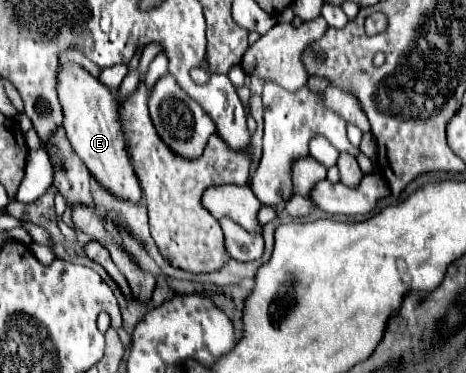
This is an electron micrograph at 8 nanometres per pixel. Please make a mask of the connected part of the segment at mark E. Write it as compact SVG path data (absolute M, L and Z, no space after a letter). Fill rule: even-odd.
M71 63L71 65L59 65L57 91L65 113L63 129L67 133L67 139L71 141L75 153L81 157L93 179L113 197L129 203L139 203L141 189L133 173L131 161L127 157L125 137L123 131L119 129L117 101L111 89L103 85L97 77L87 73L83 67L79 67L77 63Z

